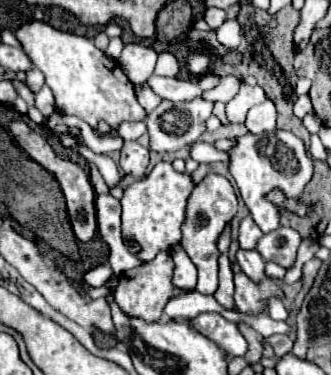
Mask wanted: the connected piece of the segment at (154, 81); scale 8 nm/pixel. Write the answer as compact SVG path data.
M152 75L146 85L158 93L162 99L168 99L168 101L188 101L188 99L194 99L194 97L200 97L200 89L188 81L188 79L172 79L172 77L158 77L158 75Z

